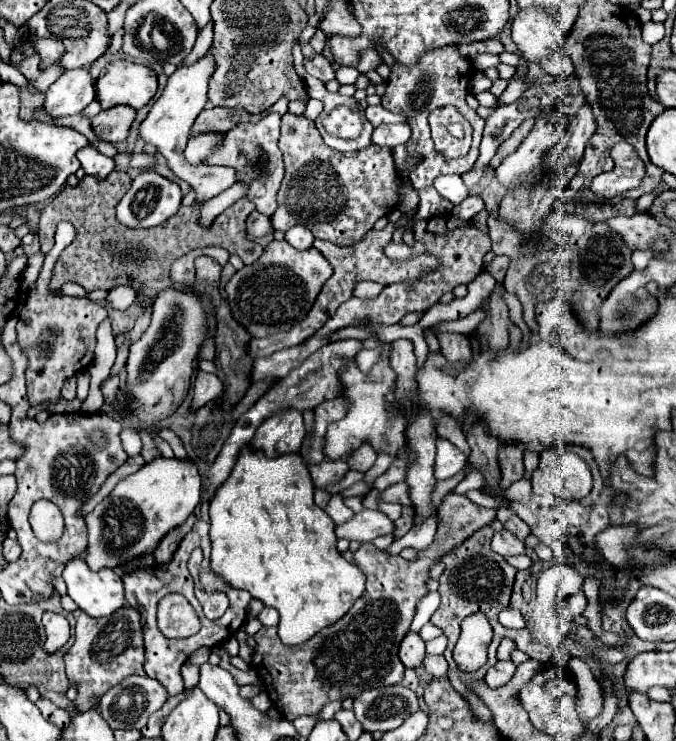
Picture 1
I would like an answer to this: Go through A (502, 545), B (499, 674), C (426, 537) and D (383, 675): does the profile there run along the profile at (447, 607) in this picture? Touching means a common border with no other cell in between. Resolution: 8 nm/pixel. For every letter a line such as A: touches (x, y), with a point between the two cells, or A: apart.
A: touches (495, 550)
B: touches (489, 668)
C: apart
D: touches (462, 541)

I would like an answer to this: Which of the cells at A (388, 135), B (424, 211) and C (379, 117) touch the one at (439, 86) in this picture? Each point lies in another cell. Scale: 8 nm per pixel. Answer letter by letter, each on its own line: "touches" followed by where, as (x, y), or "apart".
A: touches (411, 133)
B: touches (425, 188)
C: touches (395, 112)

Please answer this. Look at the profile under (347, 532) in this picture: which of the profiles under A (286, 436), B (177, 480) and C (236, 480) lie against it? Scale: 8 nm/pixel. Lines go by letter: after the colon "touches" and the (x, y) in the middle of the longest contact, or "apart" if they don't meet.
A: apart
B: apart
C: touches (334, 533)

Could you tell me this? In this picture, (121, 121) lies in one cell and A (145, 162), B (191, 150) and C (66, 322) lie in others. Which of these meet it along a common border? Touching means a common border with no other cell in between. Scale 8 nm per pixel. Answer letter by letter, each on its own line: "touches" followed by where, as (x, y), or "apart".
A: apart
B: apart
C: apart

